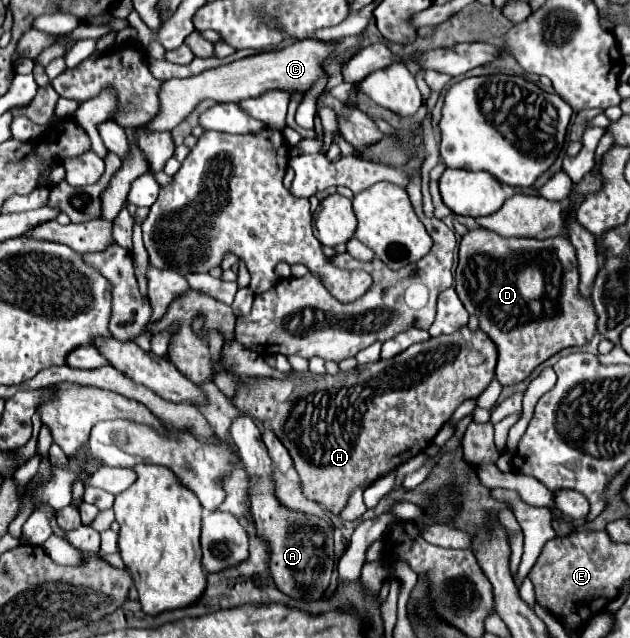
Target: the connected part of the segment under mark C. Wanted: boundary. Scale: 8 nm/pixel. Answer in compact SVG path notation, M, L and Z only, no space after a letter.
M300 40L284 50L278 52L266 52L266 54L256 54L250 58L242 58L242 60L234 60L230 64L222 64L218 68L210 68L204 70L202 74L184 78L184 80L168 80L162 84L158 96L160 96L160 110L158 114L146 122L144 126L148 126L148 130L172 130L174 126L178 126L194 108L198 102L212 98L216 102L242 102L246 98L254 98L260 96L266 90L274 90L274 88L282 88L282 90L302 90L306 92L316 78L322 74L322 64L328 60L328 52L332 52L334 48L320 42L320 40Z

